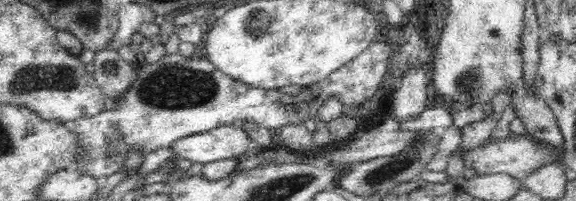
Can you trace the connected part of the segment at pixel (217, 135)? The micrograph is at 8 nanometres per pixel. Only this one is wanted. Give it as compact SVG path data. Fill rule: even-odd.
M220 126L205 131L204 133L188 135L172 143L171 148L174 151L174 157L178 159L189 159L191 163L212 163L221 159L230 157L244 157L253 151L250 136L238 126Z

